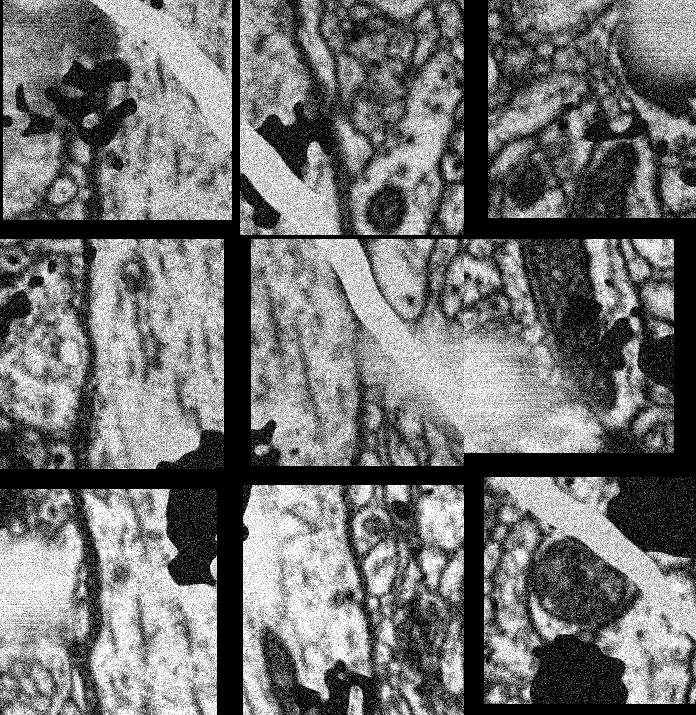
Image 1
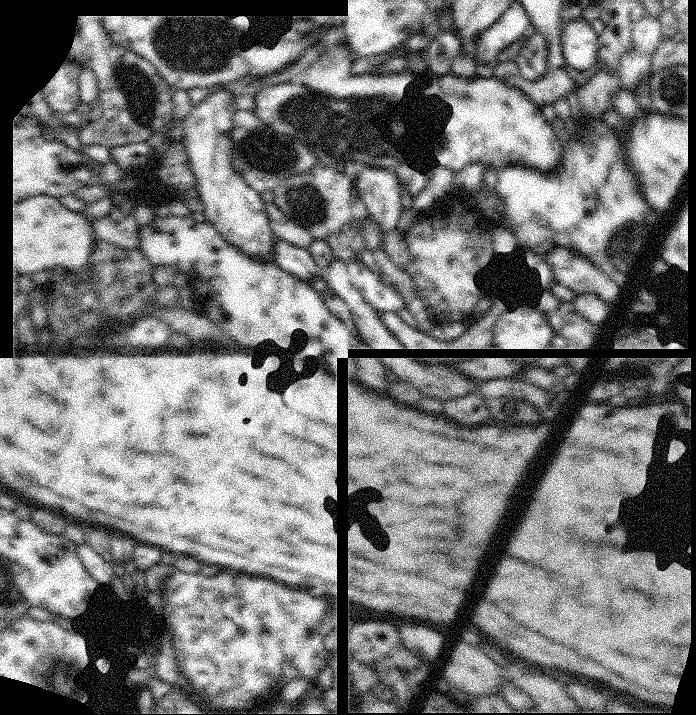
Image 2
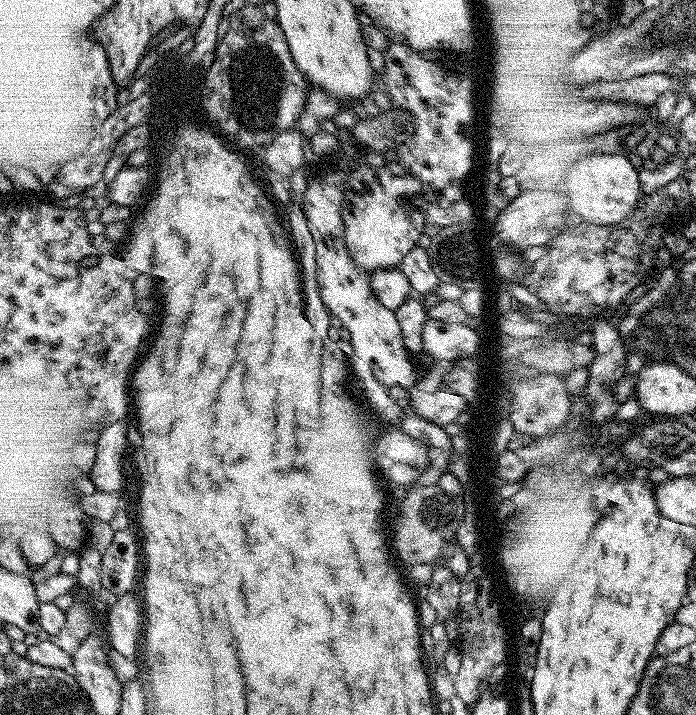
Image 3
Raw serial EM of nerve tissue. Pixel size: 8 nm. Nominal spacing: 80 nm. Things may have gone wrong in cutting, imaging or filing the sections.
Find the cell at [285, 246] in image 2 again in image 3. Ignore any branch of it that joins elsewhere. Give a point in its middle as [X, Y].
[389, 288]

